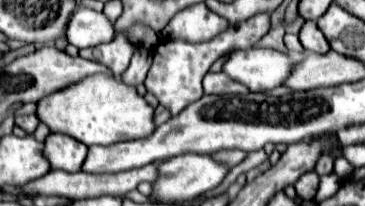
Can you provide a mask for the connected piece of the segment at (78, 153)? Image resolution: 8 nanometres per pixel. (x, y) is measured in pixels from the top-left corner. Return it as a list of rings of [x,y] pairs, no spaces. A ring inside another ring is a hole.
[[[50,133],[46,139],[44,155],[50,161],[52,169],[62,169],[62,171],[80,171],[84,159],[86,159],[86,149],[80,141],[74,141],[68,135],[60,133]]]

